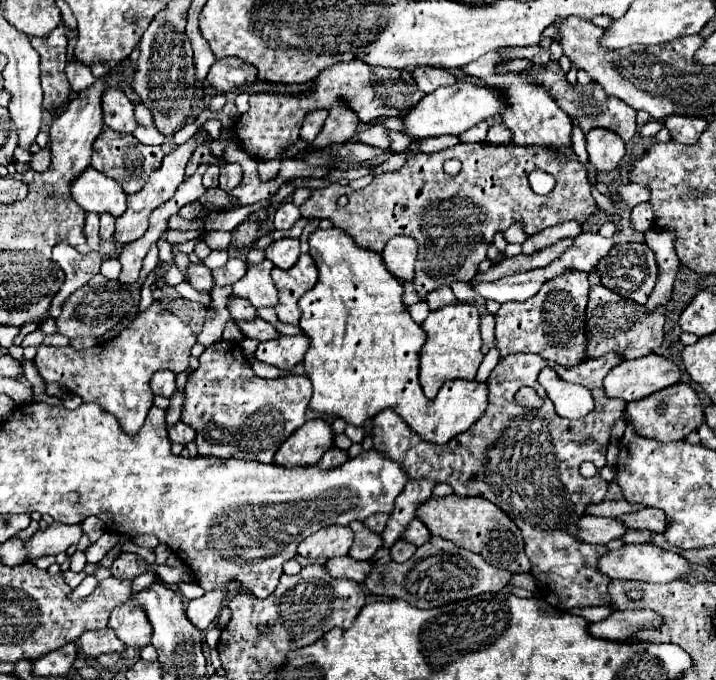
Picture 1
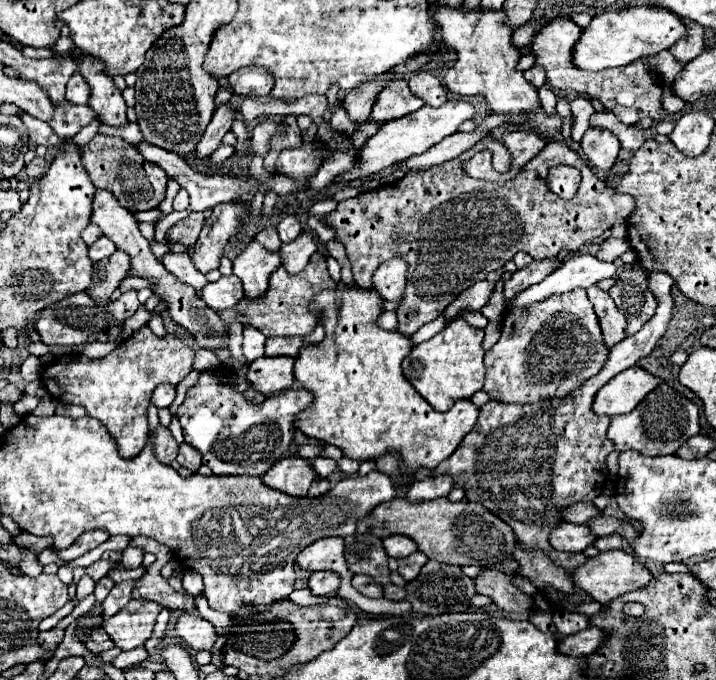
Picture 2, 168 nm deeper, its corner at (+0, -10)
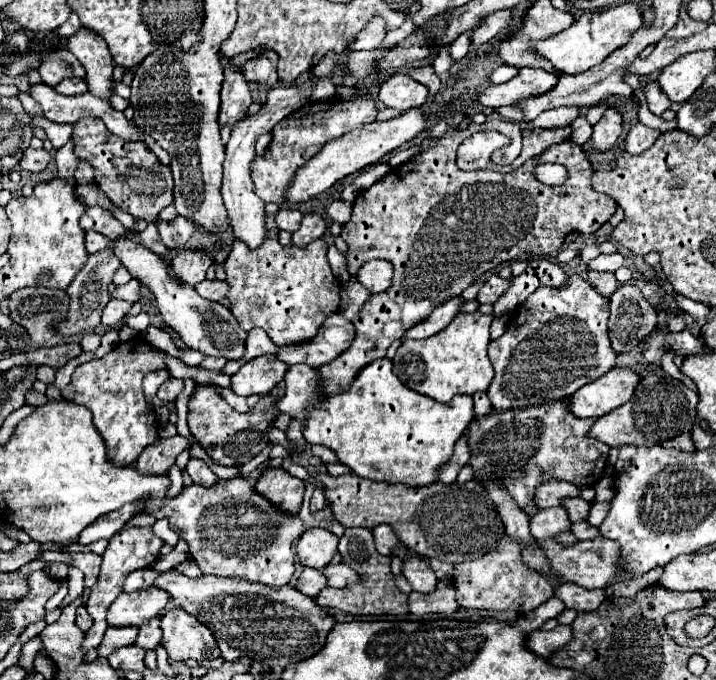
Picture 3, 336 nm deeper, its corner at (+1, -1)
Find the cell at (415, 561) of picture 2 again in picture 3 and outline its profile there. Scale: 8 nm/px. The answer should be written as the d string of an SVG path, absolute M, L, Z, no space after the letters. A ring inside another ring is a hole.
M405 559L403 575L411 583L413 591L433 593L437 589L437 577L425 559Z

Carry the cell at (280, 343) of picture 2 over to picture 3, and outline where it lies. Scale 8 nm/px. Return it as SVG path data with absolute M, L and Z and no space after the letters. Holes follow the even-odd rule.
M335 313L319 327L311 343L305 343L303 347L289 347L287 351L279 347L279 359L287 365L307 363L309 367L321 367L339 357L351 345L353 339L355 339L353 323L345 319L341 313Z

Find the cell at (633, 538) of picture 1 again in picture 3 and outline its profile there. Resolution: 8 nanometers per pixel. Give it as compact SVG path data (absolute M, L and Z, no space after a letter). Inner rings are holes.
M583 521L583 523L573 523L571 525L571 533L577 539L593 539L593 537L599 535L599 529L597 527L591 527L587 521Z

